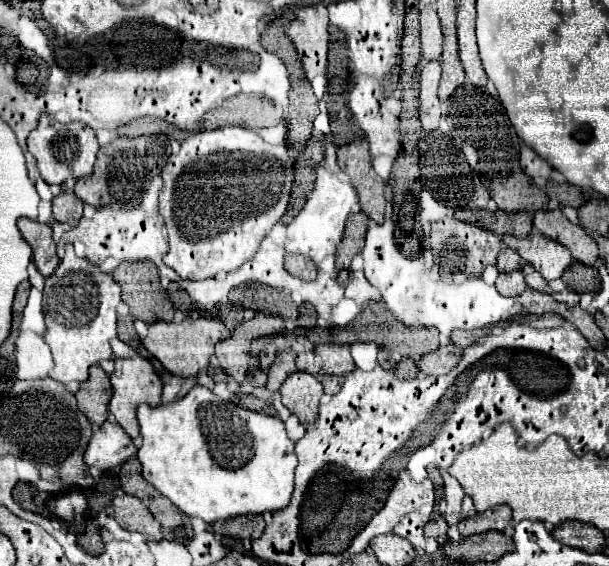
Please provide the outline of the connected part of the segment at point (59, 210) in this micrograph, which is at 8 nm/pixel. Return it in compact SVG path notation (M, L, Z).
M63 190L53 200L53 216L57 222L67 222L75 226L81 220L81 212L83 212L83 202L73 194L73 190Z

